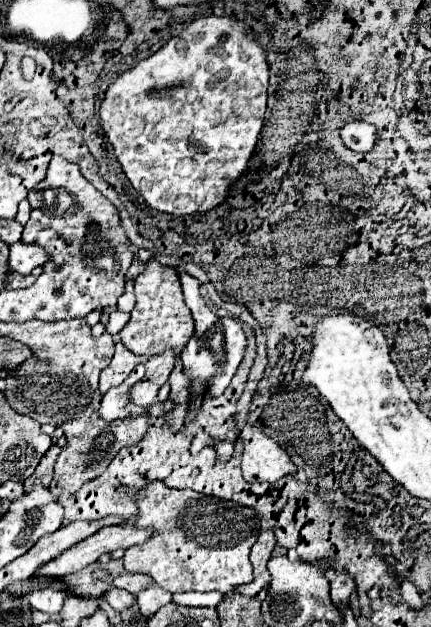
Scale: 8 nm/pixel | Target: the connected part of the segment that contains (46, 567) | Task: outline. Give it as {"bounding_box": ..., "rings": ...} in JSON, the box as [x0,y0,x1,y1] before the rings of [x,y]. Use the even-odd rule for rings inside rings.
{"bounding_box":[37,524,155,578],"rings":[[[131,524],[105,526],[99,532],[95,532],[93,536],[89,536],[83,542],[75,544],[73,548],[65,550],[61,556],[49,560],[49,564],[43,564],[37,570],[37,576],[63,578],[67,574],[73,574],[73,572],[83,570],[85,566],[97,562],[99,556],[105,552],[143,544],[149,536],[153,536],[153,532],[155,532],[153,528],[137,528]]]}

